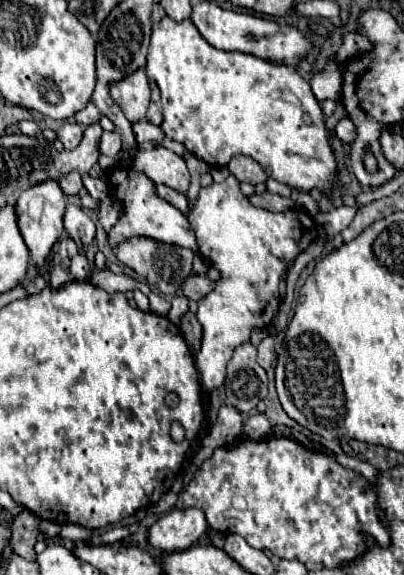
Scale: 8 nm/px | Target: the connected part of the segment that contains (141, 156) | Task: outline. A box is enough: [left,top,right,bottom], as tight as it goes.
[135,145,189,193]

